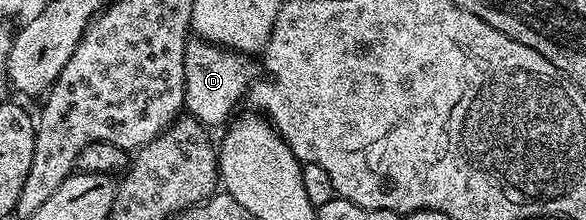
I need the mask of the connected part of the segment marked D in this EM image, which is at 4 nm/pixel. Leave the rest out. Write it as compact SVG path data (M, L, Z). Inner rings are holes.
M189 40L184 59L184 109L207 128L215 129L220 124L223 126L231 118L232 108L241 98L245 98L261 73L261 62L255 56L222 48L205 40Z

